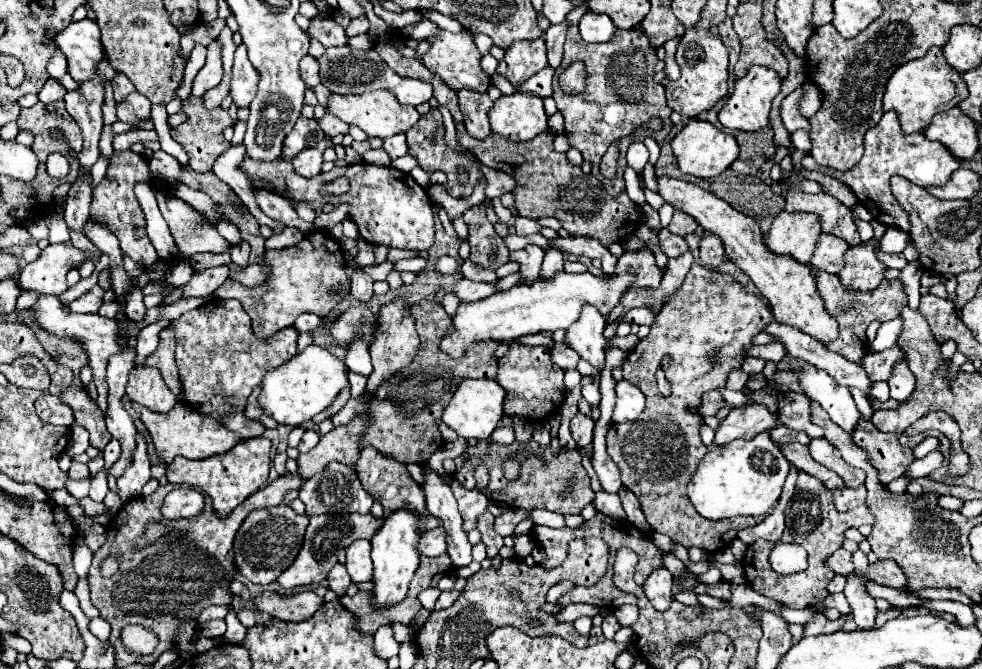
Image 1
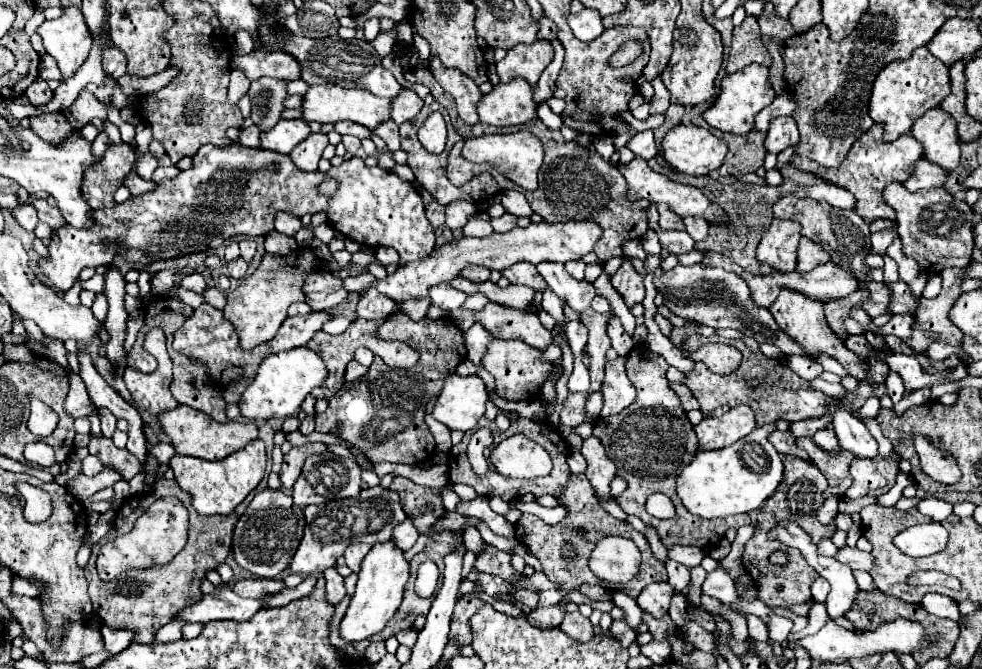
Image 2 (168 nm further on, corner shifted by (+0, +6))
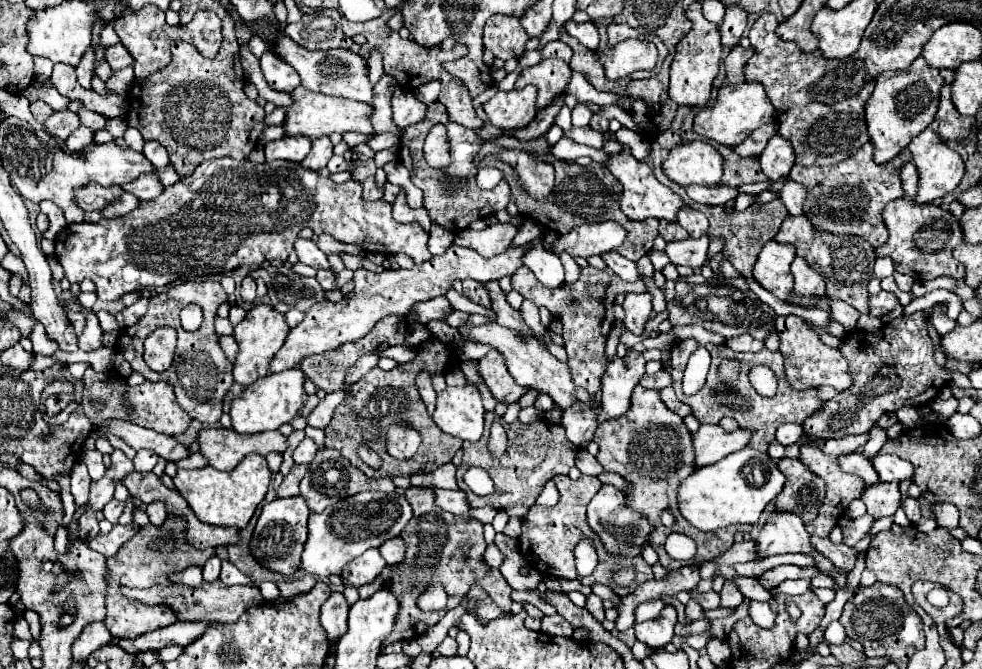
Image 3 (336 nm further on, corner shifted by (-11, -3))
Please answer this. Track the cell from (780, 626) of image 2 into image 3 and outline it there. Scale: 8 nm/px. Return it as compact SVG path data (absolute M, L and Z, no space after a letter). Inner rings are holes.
M752 601L752 605L750 605L750 617L752 617L752 621L756 625L760 625L764 629L772 629L774 627L774 613L770 611L768 603Z

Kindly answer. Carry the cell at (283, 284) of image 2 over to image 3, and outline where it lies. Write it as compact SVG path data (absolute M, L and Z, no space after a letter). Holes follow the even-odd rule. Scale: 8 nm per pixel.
M266 303L252 307L246 313L246 317L234 327L234 337L240 345L240 351L234 363L234 381L240 385L250 385L256 379L264 377L268 373L268 363L272 361L276 351L284 345L288 333L290 333L290 327L286 323L286 317L274 311L274 307L268 307Z

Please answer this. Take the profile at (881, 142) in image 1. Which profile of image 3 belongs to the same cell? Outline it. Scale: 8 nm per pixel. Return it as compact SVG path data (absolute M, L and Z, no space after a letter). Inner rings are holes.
M866 143L852 157L840 161L834 167L802 167L794 165L790 179L808 187L810 197L804 203L804 215L820 231L840 235L860 235L874 247L880 247L888 239L888 231L882 219L882 209L888 201L902 197L902 181L898 179L898 167L910 159L900 153L888 163L874 163L874 145Z

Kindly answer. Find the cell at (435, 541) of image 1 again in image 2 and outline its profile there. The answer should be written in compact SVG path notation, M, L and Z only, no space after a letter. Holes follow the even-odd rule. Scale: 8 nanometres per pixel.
M403 520L391 532L391 542L395 542L395 546L399 550L409 550L417 538L419 538L419 532L415 532L415 526L411 526L411 522L407 522L407 520Z

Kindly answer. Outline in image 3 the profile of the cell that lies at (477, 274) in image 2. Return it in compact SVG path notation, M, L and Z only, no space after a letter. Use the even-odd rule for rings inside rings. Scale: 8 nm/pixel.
M462 281L464 285L464 295L476 303L482 303L484 307L490 307L490 297L486 295L486 287L484 283L478 283L478 281Z

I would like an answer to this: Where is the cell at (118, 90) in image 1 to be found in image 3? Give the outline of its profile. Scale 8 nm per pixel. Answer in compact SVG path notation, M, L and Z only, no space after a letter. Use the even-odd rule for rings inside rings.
M122 43L106 49L106 61L108 61L108 65L112 67L112 71L118 71L118 69L124 69L124 67L134 65L132 55L128 53L128 49L126 49Z

